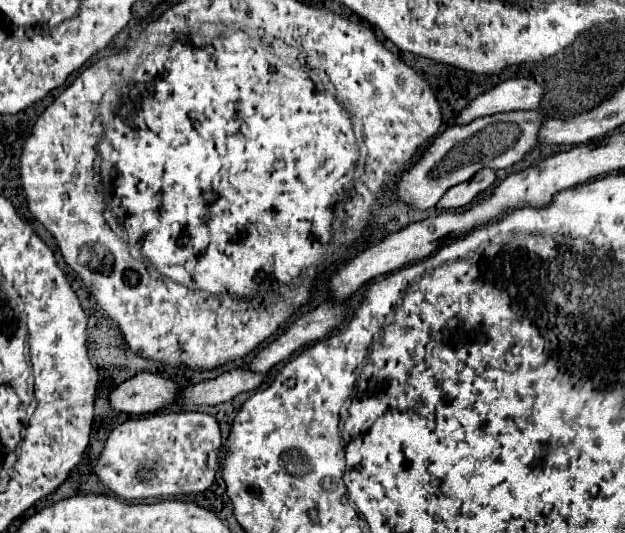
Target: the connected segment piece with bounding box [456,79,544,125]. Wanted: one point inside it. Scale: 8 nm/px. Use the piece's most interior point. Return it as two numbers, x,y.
515,94

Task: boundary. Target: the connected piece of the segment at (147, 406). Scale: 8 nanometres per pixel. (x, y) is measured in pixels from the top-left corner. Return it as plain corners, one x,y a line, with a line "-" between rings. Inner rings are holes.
138,373
136,377
120,383
110,395
110,407
128,415
146,415
166,409
176,399
180,387
154,373

